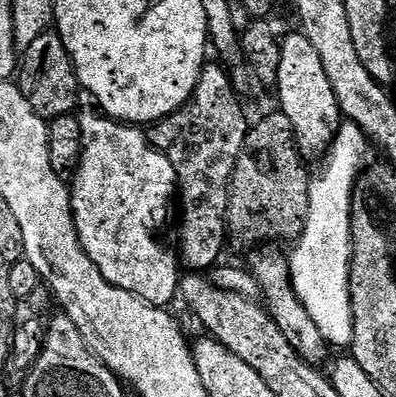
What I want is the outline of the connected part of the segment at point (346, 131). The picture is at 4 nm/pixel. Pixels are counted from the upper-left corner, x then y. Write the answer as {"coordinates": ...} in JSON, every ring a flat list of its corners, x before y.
{"coordinates":[[343,122,334,144,324,156,322,172,310,180,310,208,306,227,297,240,298,260,294,259,290,277,294,289,320,333,331,348,354,346,354,313,350,300,350,259,352,243,352,197,354,184,367,166,368,140,357,123]]}

